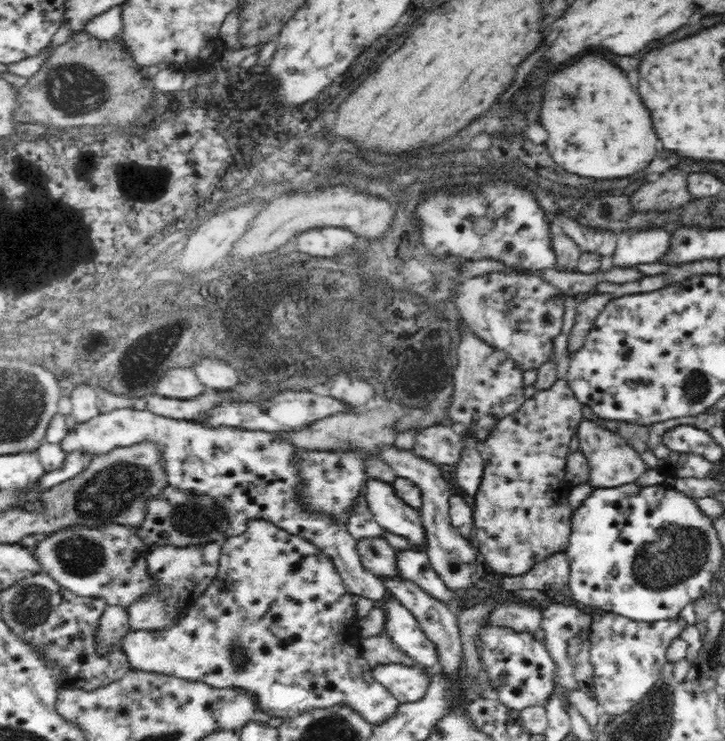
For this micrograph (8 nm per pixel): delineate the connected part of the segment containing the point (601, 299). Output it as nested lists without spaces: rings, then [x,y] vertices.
[[[593,291],[577,300],[577,315],[566,342],[566,351],[572,356],[584,344],[587,332],[592,328],[594,319],[611,297]]]

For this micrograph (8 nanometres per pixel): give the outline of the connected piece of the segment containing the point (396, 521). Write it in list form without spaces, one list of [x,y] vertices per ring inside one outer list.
[[[368,478],[363,499],[373,518],[384,529],[405,536],[412,542],[426,544],[418,510],[395,494],[393,484],[379,478]]]

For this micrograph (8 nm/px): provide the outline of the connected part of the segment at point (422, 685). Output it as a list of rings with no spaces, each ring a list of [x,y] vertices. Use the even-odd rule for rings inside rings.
[[[399,662],[374,664],[370,666],[370,672],[401,703],[414,702],[420,698],[430,683],[419,666],[411,667]]]

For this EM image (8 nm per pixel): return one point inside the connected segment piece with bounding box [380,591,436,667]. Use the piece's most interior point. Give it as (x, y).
(400, 626)

